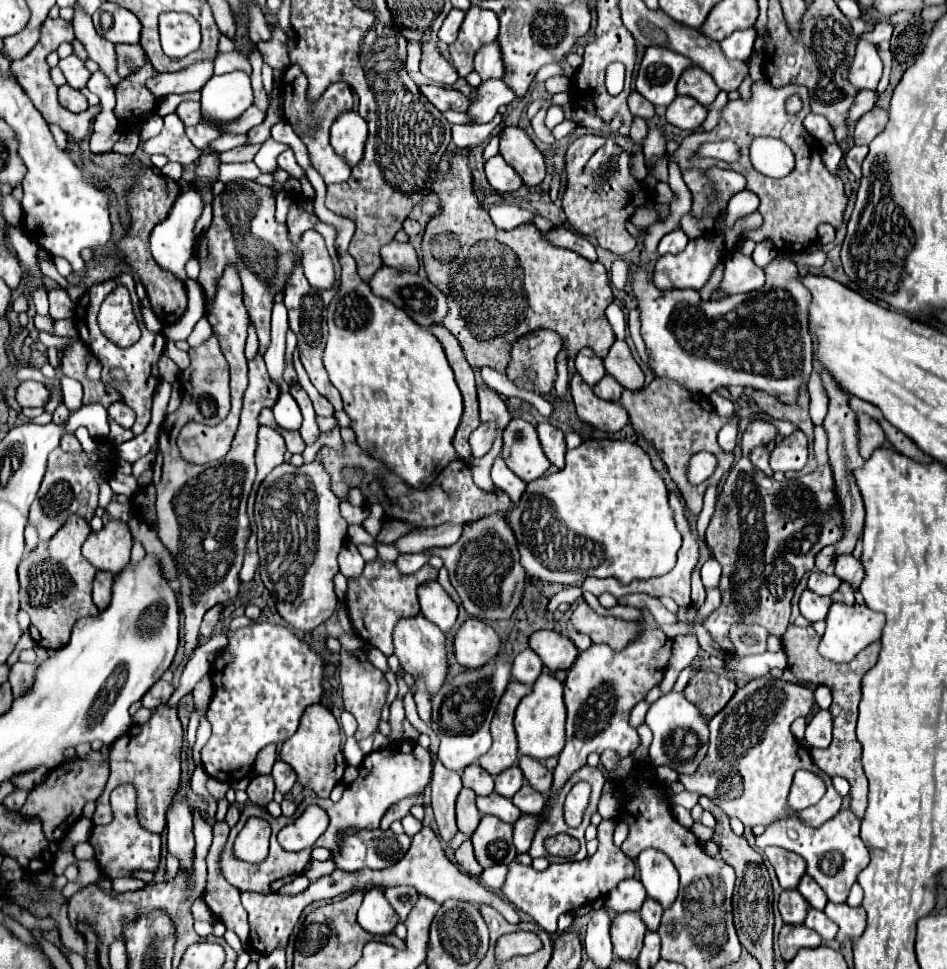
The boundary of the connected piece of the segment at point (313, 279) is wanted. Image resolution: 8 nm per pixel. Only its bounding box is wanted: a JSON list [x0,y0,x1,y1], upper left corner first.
[302,230,334,290]

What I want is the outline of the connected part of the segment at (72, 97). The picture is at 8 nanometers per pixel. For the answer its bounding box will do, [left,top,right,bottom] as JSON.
[58,84,88,114]

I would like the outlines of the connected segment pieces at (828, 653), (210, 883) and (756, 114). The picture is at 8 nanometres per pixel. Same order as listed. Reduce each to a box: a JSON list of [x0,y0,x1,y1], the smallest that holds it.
[[818,604,884,664],[204,822,248,944],[670,80,848,254]]

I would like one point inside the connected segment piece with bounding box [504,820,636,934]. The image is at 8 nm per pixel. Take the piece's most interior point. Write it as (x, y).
(545, 895)

